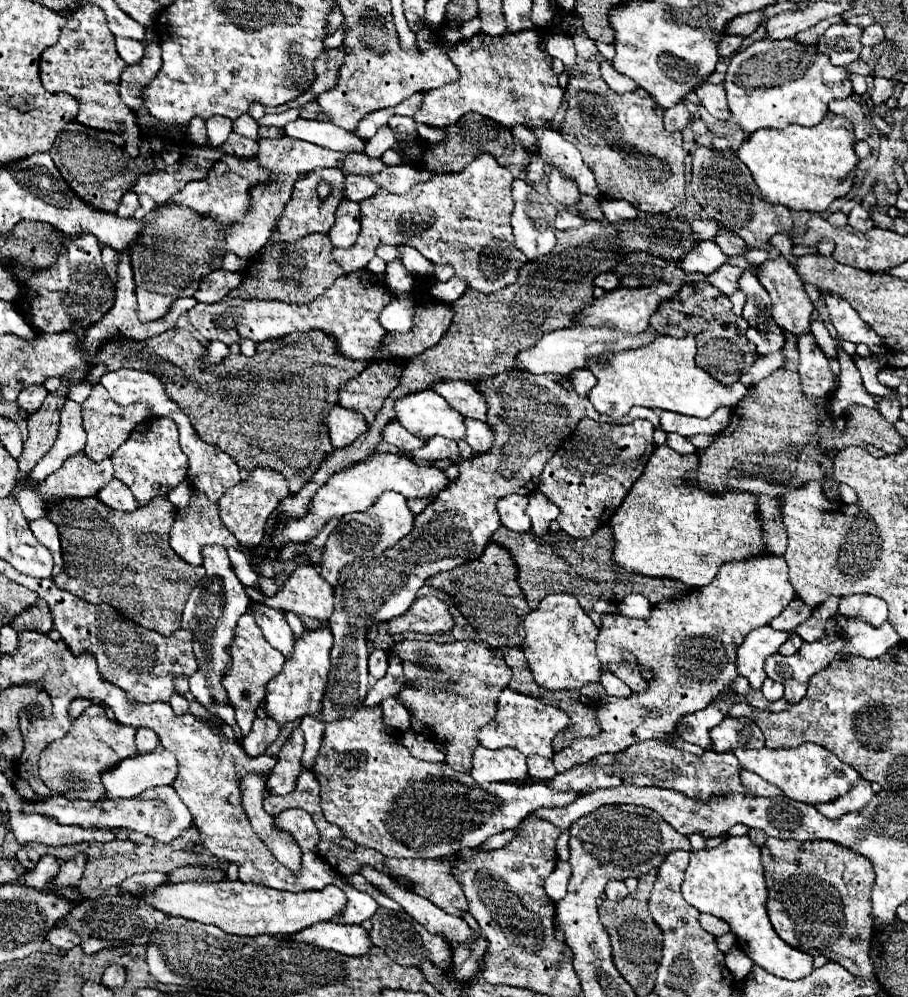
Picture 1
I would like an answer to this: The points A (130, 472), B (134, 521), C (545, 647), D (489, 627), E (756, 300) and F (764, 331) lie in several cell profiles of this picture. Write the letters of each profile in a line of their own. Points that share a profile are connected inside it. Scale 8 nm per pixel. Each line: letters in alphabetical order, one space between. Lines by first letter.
A
B
C
D
E F

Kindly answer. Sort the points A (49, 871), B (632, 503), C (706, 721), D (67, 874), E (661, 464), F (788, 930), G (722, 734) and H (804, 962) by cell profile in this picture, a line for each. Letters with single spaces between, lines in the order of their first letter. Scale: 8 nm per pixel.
A
B E
C
D
F
G
H

